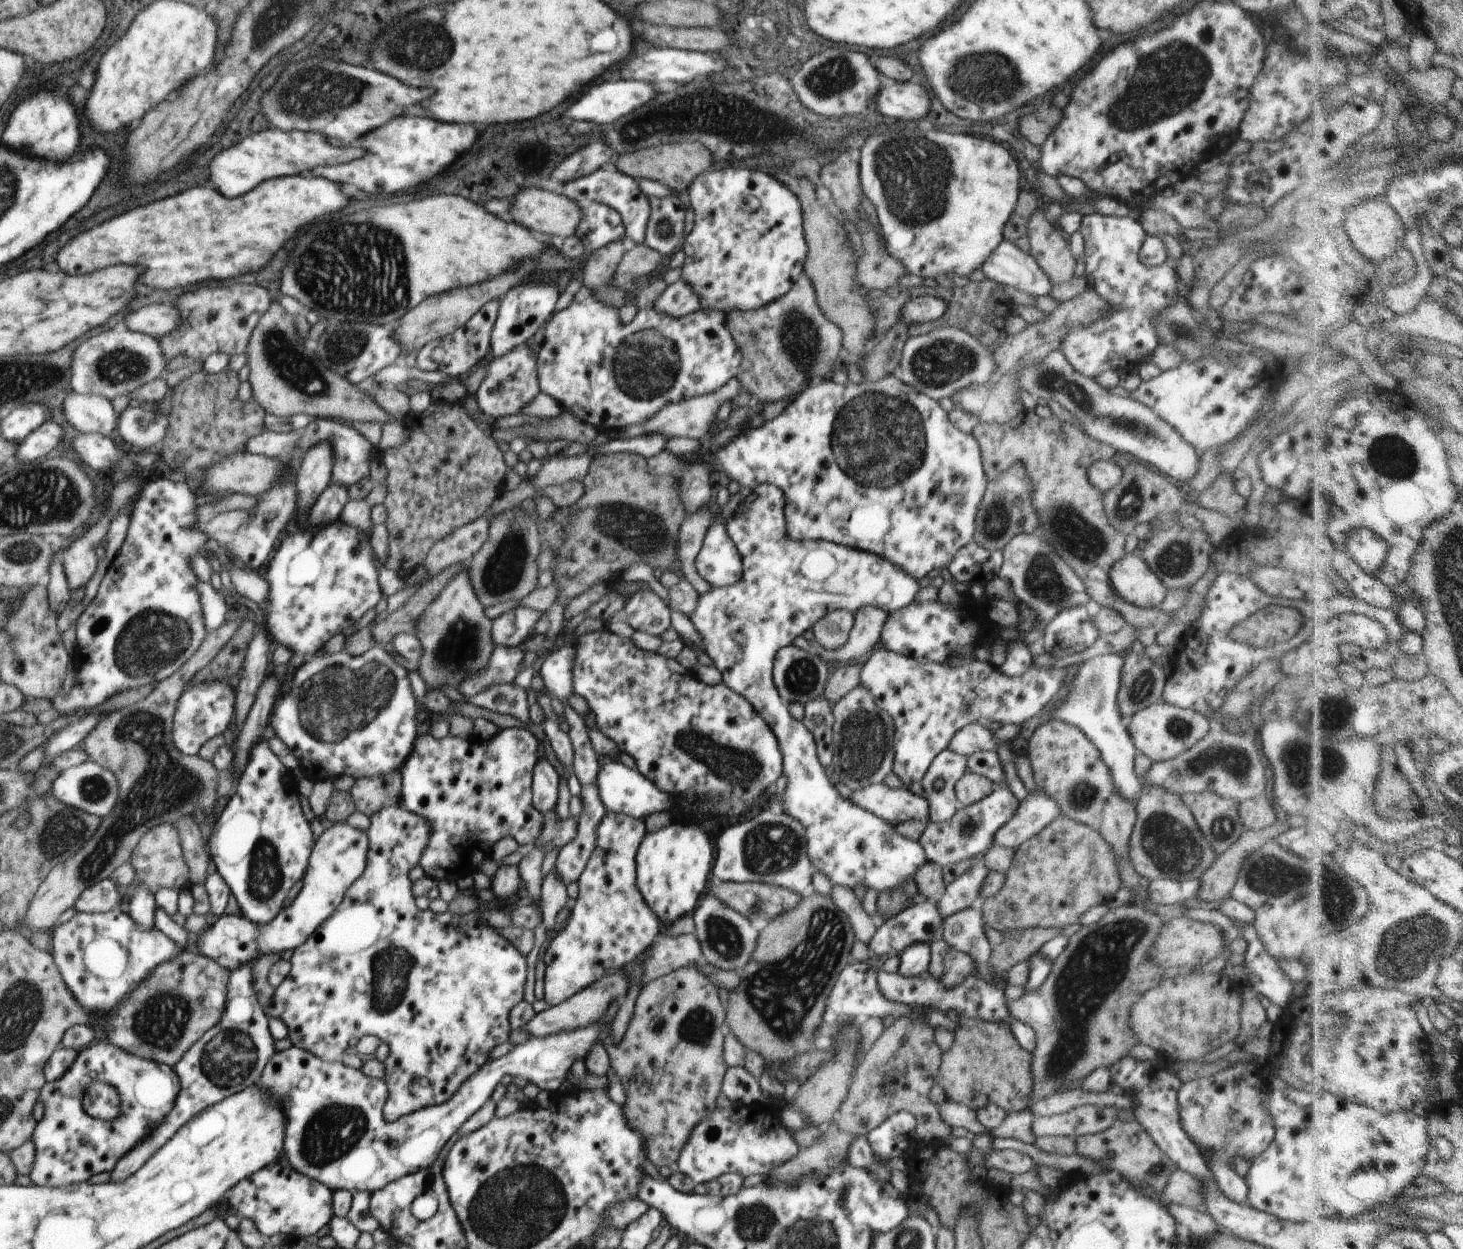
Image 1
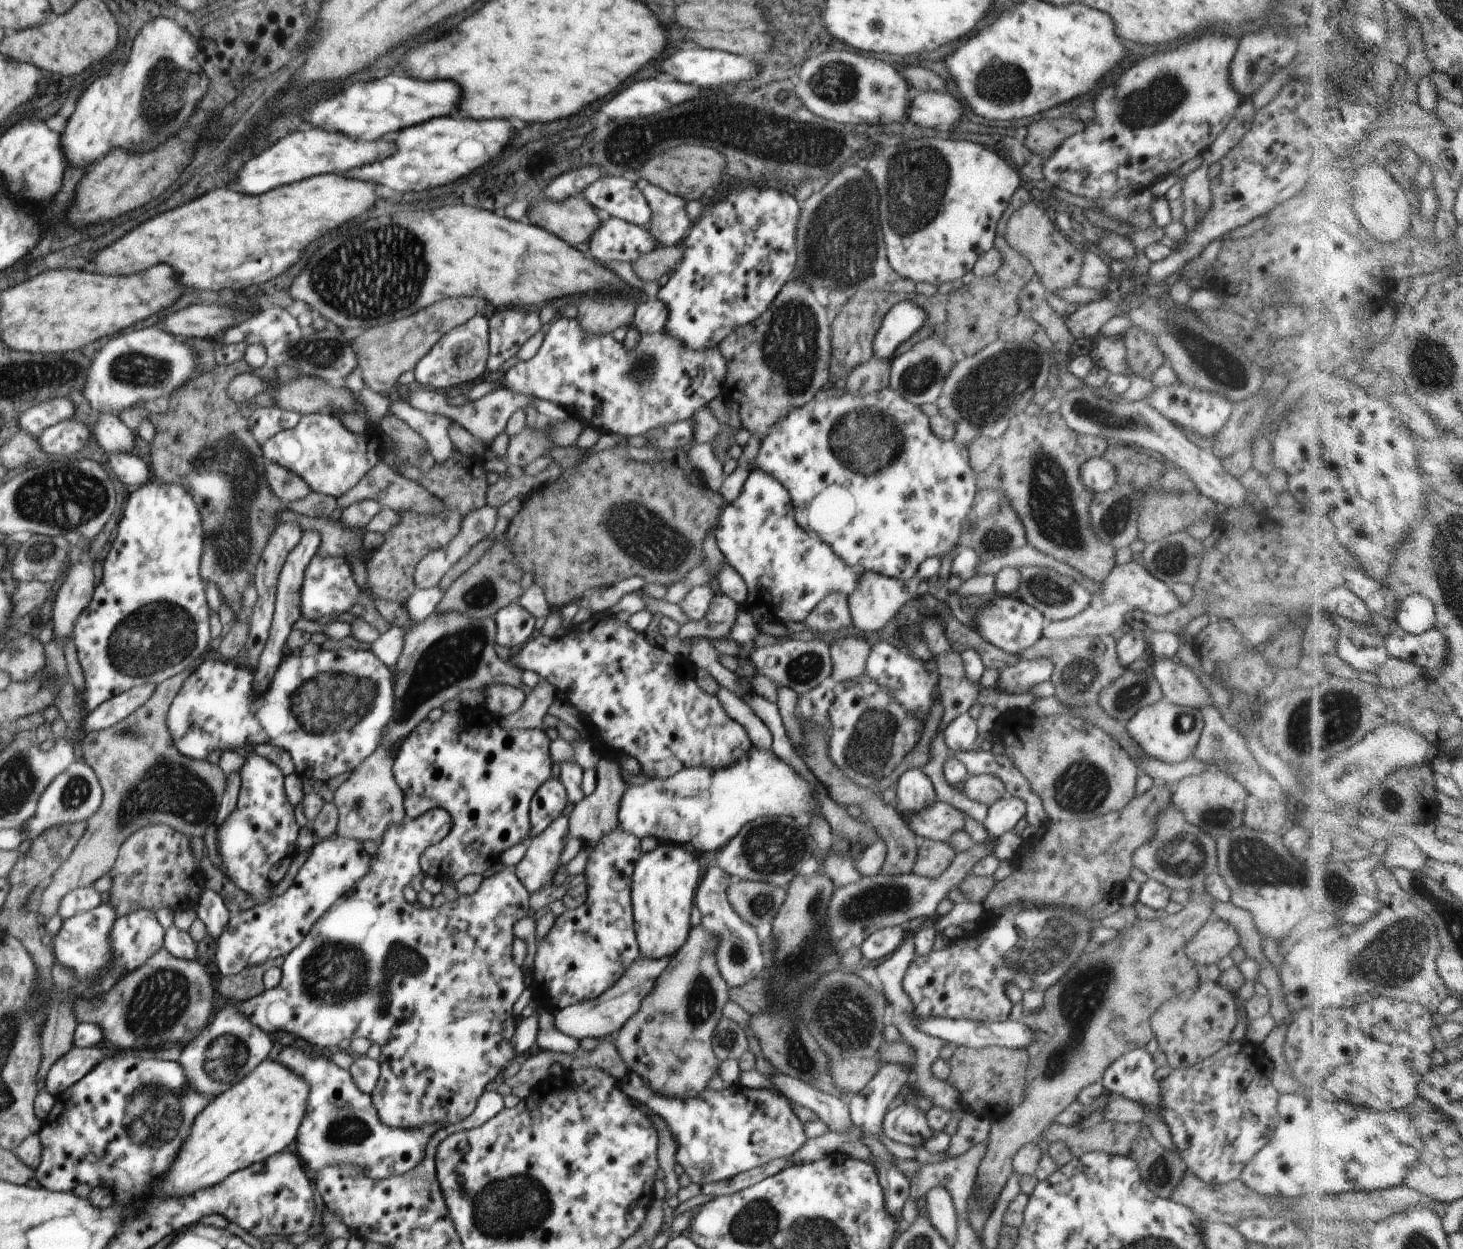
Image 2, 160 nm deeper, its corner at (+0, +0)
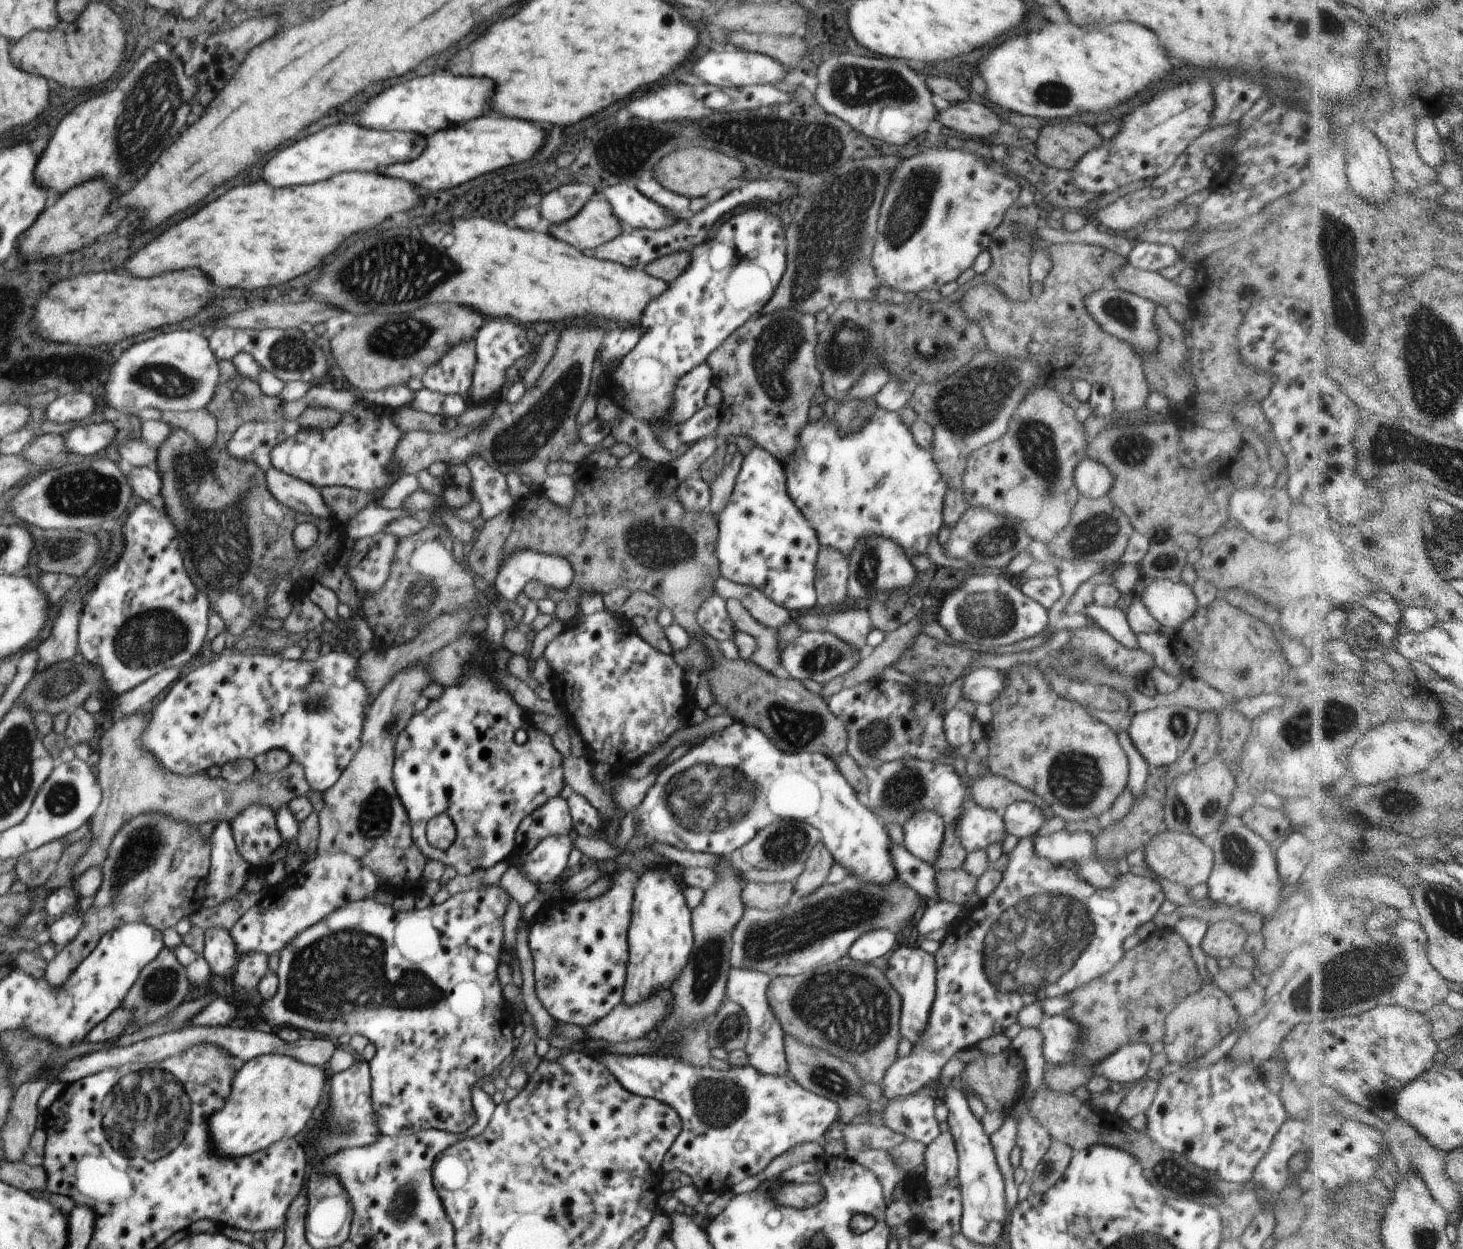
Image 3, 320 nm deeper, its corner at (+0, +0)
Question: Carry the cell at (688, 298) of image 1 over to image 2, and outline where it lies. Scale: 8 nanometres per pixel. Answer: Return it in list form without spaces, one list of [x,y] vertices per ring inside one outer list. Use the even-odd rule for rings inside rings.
[[[655,298],[639,304],[635,308],[631,325],[642,335],[651,335],[662,332],[668,318],[666,305]]]

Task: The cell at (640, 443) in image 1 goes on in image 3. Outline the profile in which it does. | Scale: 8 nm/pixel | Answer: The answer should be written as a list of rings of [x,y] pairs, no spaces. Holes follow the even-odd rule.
[[[704,406],[693,414],[685,423],[680,424],[681,442],[684,448],[708,435],[714,434],[721,421],[719,407]]]

